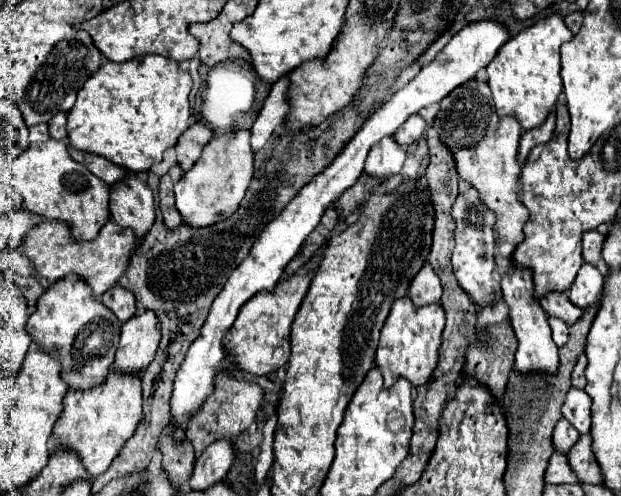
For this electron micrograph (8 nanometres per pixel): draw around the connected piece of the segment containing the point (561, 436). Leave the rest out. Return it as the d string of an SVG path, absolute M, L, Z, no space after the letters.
M559 420L555 424L555 430L553 430L553 448L561 454L567 454L571 450L571 446L575 444L575 440L579 438L579 434L571 428L571 424L567 424L567 420Z

